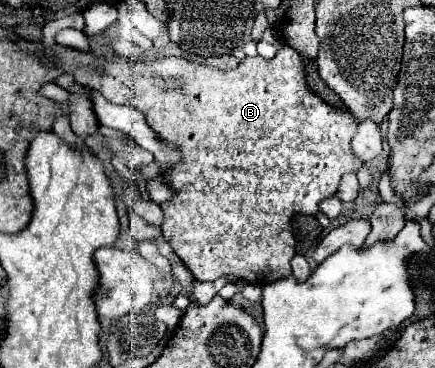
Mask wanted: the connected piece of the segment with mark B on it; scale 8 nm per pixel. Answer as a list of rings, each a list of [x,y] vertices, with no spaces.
[[[52,45],[52,49],[58,53],[58,59],[48,59],[46,55],[42,55],[44,61],[48,61],[54,67],[60,67],[62,73],[70,73],[76,83],[82,83],[84,87],[96,89],[110,103],[130,105],[130,107],[138,109],[140,113],[144,113],[144,117],[146,117],[148,125],[154,129],[154,133],[162,141],[168,141],[168,145],[174,145],[180,151],[180,163],[176,163],[176,167],[172,167],[172,171],[162,173],[164,181],[174,191],[174,195],[160,205],[162,211],[164,211],[162,231],[164,231],[164,239],[170,243],[174,253],[184,261],[184,265],[192,271],[192,275],[198,281],[216,281],[222,275],[234,275],[234,277],[240,277],[240,279],[244,279],[244,281],[248,281],[252,285],[268,285],[268,283],[274,283],[278,279],[288,277],[292,273],[290,271],[290,259],[295,255],[295,239],[292,234],[290,219],[296,213],[316,215],[318,203],[322,199],[326,199],[326,197],[336,195],[340,177],[344,173],[358,171],[362,167],[362,161],[356,159],[356,155],[352,155],[352,151],[350,151],[350,141],[356,135],[358,123],[352,119],[352,115],[348,111],[340,111],[340,109],[330,107],[326,101],[322,101],[316,93],[312,93],[308,89],[306,73],[304,73],[304,65],[300,61],[300,55],[292,47],[288,47],[288,45],[284,45],[278,51],[278,55],[274,59],[270,59],[270,61],[260,57],[260,55],[258,57],[246,57],[244,63],[240,63],[236,69],[228,69],[228,71],[220,71],[216,67],[206,67],[206,65],[196,65],[196,63],[186,61],[182,57],[164,57],[164,59],[158,59],[158,61],[128,63],[122,57],[116,59],[116,61],[108,61],[108,59],[98,57],[94,53],[82,53],[82,51],[66,49],[66,47],[60,47],[60,45]]]

